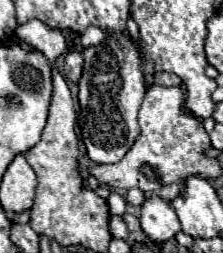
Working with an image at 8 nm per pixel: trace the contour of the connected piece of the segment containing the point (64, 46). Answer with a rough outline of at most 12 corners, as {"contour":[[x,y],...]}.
{"contour":[[39,19],[19,25],[17,35],[49,61],[73,49],[63,31]]}

